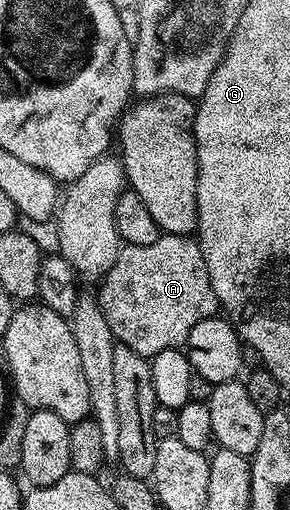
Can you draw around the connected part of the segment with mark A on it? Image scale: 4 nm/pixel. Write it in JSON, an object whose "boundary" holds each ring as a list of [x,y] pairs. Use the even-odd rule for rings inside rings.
{"boundary":[[[161,234],[150,246],[121,247],[114,266],[99,281],[98,299],[100,309],[112,331],[117,344],[130,346],[140,356],[151,358],[162,350],[183,349],[188,342],[190,330],[206,318],[217,315],[218,305],[214,286],[210,286],[210,274],[206,270],[204,255],[199,243],[192,236]]]}

